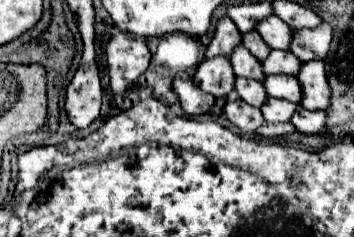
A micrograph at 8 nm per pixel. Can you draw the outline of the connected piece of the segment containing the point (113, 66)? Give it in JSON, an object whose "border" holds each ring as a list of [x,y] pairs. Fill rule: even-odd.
{"border":[[[118,32],[106,46],[106,60],[112,92],[126,94],[148,70],[150,50],[144,38],[128,32]]]}

